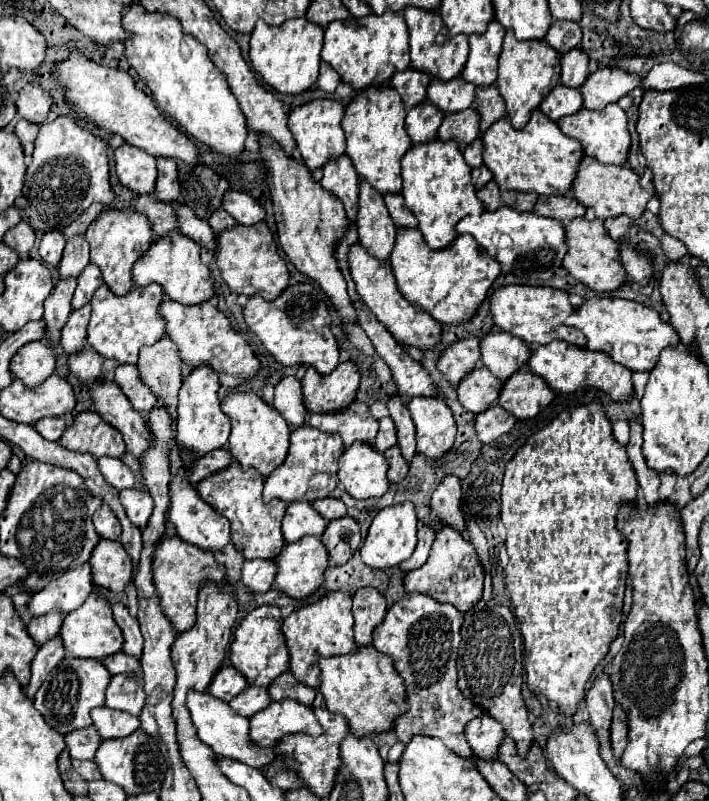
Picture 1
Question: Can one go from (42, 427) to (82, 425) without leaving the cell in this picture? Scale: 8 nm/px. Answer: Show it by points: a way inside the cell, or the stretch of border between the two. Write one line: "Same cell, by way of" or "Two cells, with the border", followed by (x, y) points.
Two cells, with the border (59, 441), (61, 439), (61, 436), (65, 433), (65, 430), (68, 429), (70, 425), (72, 425), (74, 419)

